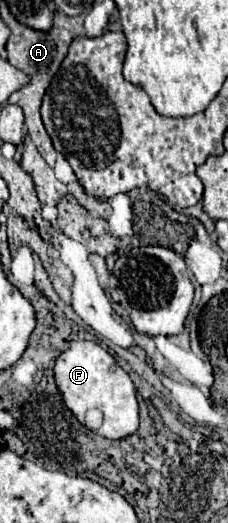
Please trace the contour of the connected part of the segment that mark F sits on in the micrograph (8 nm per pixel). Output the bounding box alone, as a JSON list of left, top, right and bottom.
[54,340,138,438]

